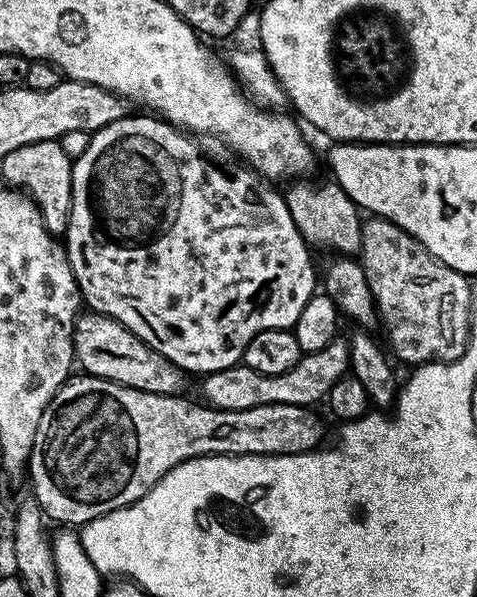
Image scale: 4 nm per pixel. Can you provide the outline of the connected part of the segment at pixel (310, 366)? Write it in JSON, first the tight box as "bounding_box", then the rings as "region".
{"bounding_box":[202,336,351,410],"region":[[[337,336],[325,348],[312,354],[304,354],[289,368],[289,372],[277,376],[265,376],[261,372],[253,372],[253,368],[244,366],[230,366],[221,372],[213,372],[202,379],[202,401],[208,406],[216,406],[222,410],[240,410],[241,408],[257,408],[261,404],[297,404],[298,406],[314,407],[328,397],[337,384],[348,374],[351,368],[349,360],[349,345]]]}

